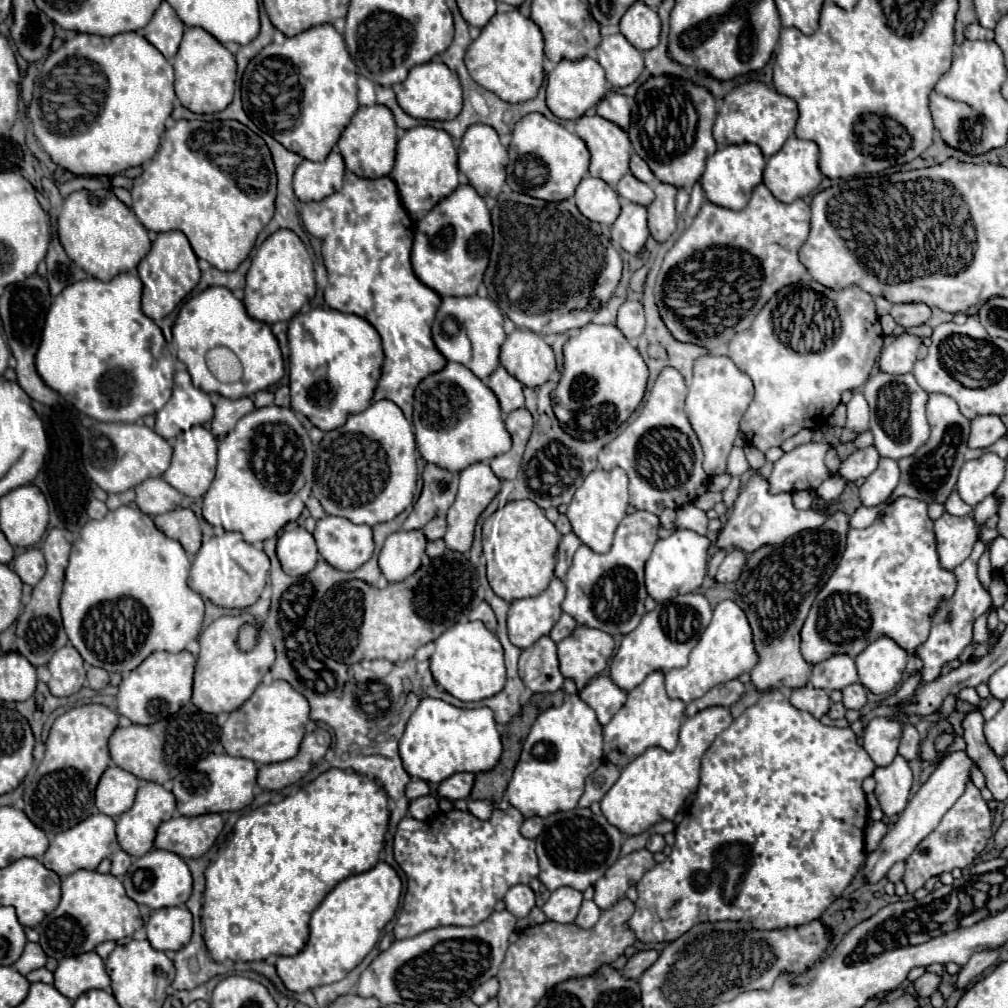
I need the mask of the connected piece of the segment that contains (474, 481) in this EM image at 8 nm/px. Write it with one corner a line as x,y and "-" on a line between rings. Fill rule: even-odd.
474,463
470,467
466,467
460,473
460,487
456,493
456,499
448,511
448,527
446,527
446,535
444,535
444,543
446,549
450,551
458,551
458,553
466,553
472,545
472,537
474,537
474,527
476,521
480,517
480,513
490,505
490,501
494,499
494,495
500,489
500,479
492,473
488,463

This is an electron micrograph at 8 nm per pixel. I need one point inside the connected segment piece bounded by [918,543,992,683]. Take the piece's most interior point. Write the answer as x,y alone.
951,631

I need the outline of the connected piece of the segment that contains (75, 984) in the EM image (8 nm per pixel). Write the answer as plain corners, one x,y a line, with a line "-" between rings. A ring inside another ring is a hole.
90,951
60,961
54,987
68,999
76,999
88,989
108,989
110,977
104,969
104,961

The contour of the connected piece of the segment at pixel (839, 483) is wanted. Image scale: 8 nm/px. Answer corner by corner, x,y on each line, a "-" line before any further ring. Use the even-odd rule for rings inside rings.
832,475
830,479
826,479
818,489
816,493
824,499
824,501
834,501
840,497
840,493
844,491
846,487
846,481
840,477
840,475

